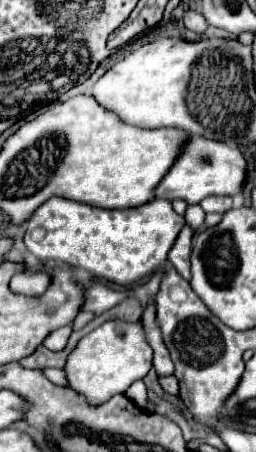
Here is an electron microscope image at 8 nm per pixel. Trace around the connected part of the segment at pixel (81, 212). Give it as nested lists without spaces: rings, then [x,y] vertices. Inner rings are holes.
[[[54,197],[48,199],[44,205],[40,205],[30,217],[26,225],[24,243],[28,251],[42,263],[66,263],[70,267],[88,271],[94,279],[104,279],[120,287],[130,287],[142,281],[144,277],[150,277],[156,269],[160,269],[166,263],[168,251],[172,249],[182,225],[184,225],[184,217],[180,217],[172,209],[172,203],[164,199],[152,199],[144,205],[128,207],[128,209],[100,209],[86,203]]]

